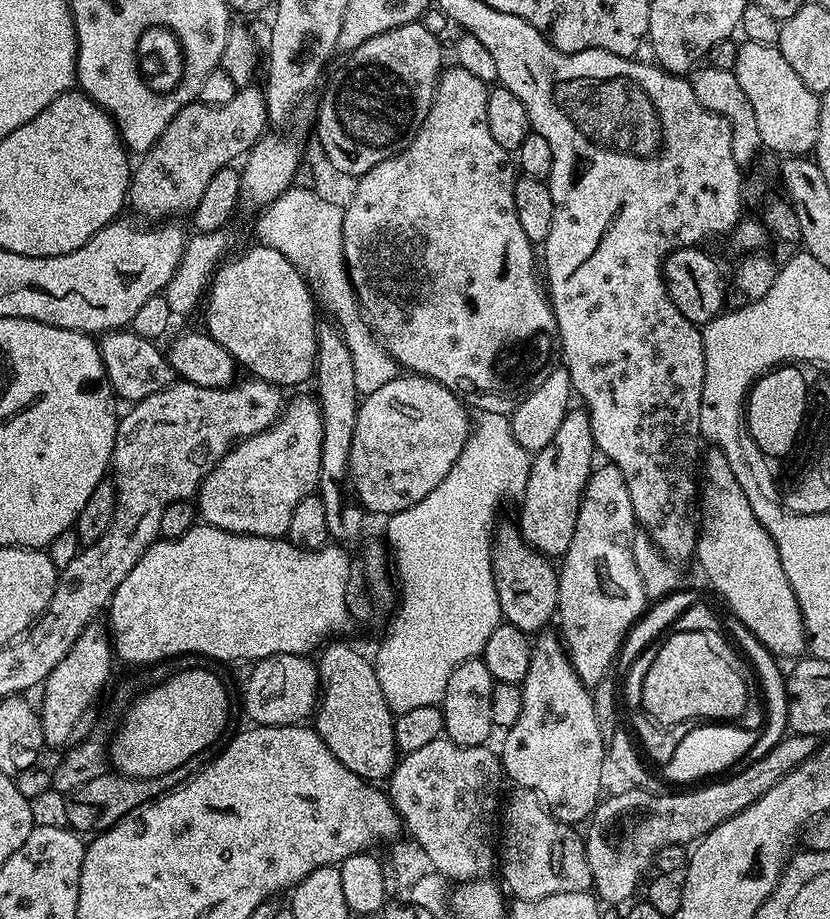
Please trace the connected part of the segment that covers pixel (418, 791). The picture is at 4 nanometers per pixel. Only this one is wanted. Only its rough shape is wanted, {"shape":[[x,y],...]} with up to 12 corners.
{"shape":[[447,738],[407,753],[388,798],[452,882],[494,868],[502,765]]}

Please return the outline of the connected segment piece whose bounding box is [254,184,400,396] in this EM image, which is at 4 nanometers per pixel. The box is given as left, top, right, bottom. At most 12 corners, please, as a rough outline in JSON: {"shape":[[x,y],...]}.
{"shape":[[294,184],[257,215],[263,247],[334,315],[365,396],[400,367],[360,310],[343,207]]}

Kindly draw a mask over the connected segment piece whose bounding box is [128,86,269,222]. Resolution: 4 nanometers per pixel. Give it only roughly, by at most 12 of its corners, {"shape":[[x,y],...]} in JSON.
{"shape":[[264,89],[178,110],[128,186],[156,222],[191,213],[265,135]]}

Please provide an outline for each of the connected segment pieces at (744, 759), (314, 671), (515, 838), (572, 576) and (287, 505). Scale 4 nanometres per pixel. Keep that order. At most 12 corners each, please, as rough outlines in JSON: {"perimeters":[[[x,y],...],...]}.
{"perimeters":[[[704,722],[662,766],[672,786],[708,782],[762,758],[781,739]],[[305,655],[257,661],[242,704],[253,725],[303,723],[319,701]],[[512,790],[498,866],[515,899],[589,892],[583,837]],[[593,467],[558,564],[558,635],[594,689],[644,616],[622,470]],[[291,397],[201,482],[199,519],[287,537],[319,489],[320,401]]]}

